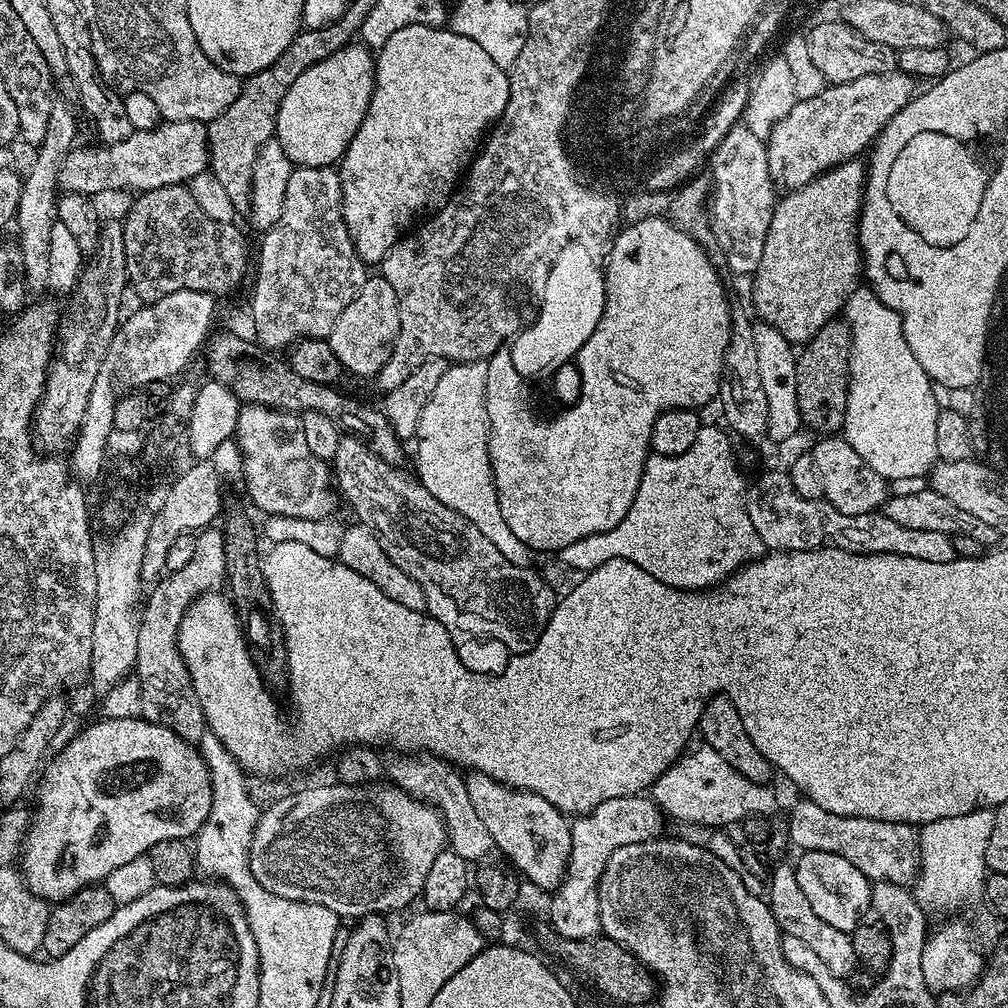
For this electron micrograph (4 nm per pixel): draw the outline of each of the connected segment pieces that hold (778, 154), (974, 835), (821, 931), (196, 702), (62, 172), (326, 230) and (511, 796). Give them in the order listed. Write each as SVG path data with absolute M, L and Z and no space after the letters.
M893 70L866 74L849 84L825 86L822 94L797 100L786 118L766 138L773 184L780 190L801 188L834 166L857 159L863 148L864 151L871 149L890 118L917 95L916 84L905 72Z
M979 808L970 814L958 814L958 818L938 818L919 829L920 870L914 895L925 913L948 912L981 899L986 875L984 855L995 817L995 811Z
M791 863L780 864L776 869L773 867L766 884L768 909L774 914L781 933L798 938L804 945L810 946L810 950L814 950L814 954L826 962L830 974L847 977L857 967L851 935L822 922L822 918L810 910L810 902L806 899L806 894L802 894L802 886L798 886L795 867Z
M209 526L196 536L194 554L190 562L182 569L169 571L167 575L151 585L149 594L143 601L138 612L140 625L138 626L138 654L136 655L136 667L134 676L140 681L142 690L141 717L155 724L166 726L166 730L174 730L178 738L186 742L199 745L202 734L208 731L208 724L204 721L202 706L198 694L194 694L194 682L190 678L190 670L186 670L186 662L180 653L178 646L178 630L182 626L182 618L186 610L198 597L205 592L219 589L225 583L226 572L226 546L224 545L224 534L219 527Z
M164 120L152 129L131 132L125 140L105 143L104 148L73 146L59 165L56 183L64 192L99 197L99 192L129 188L132 194L149 192L167 184L188 184L209 167L208 134L198 120Z
M293 167L290 174L290 182L286 182L286 202L282 214L278 218L278 222L273 228L267 229L263 233L264 236L260 240L260 261L255 261L254 276L256 272L256 285L252 288L252 300L250 307L254 318L254 330L256 331L255 343L264 350L280 350L276 348L287 349L301 338L327 338L330 330L334 330L334 322L338 322L338 314L342 314L342 310L346 310L346 306L350 306L350 302L358 294L358 290L362 290L366 279L366 265L361 260L358 253L354 250L352 239L350 238L350 230L344 221L344 207L342 206L342 182L340 181L340 173L335 167L331 168L297 168Z
M469 771L464 776L464 781L466 782L466 794L470 794L470 802L474 806L474 811L486 825L486 831L489 832L493 845L498 852L500 848L501 854L509 860L507 863L525 881L528 879L536 888L549 888L549 890L559 888L560 883L564 881L566 865L572 849L572 826L569 817L554 806L550 806L546 798L533 792L523 792L521 788L507 788L505 784L498 784L494 778L481 772Z

